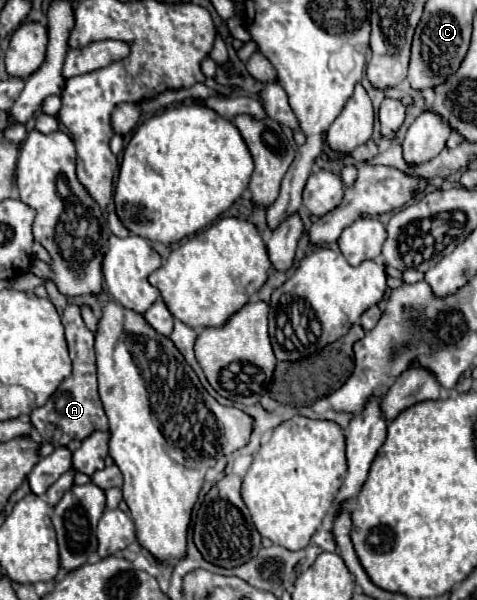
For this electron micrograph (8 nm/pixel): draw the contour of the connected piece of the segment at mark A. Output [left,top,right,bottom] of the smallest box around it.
[30,306,108,446]

